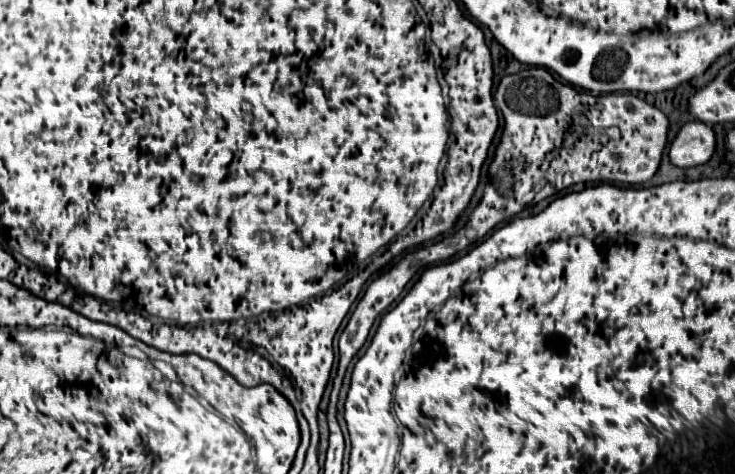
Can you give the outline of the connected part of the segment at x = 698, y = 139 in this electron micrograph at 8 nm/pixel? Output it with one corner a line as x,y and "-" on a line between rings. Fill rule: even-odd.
689,121
681,127
669,147
669,161
675,167
697,167
711,159
715,151
715,133
701,121

